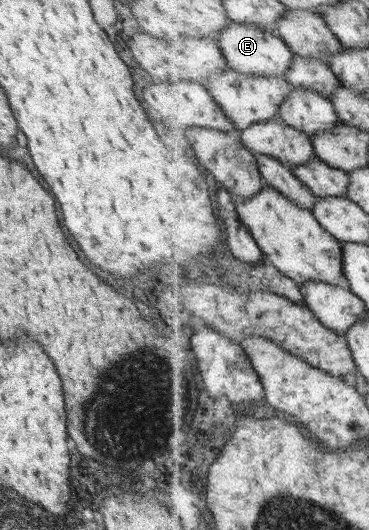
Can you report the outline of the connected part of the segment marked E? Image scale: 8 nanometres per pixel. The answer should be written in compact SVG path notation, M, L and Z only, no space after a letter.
M234 20L222 33L222 41L219 44L228 59L229 67L240 70L241 73L259 77L285 76L294 65L297 56L288 42L275 34L275 31L261 29L260 25L249 25Z

